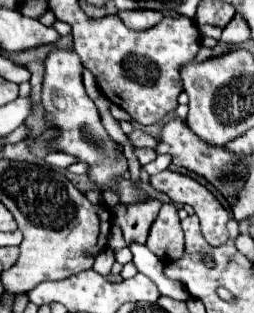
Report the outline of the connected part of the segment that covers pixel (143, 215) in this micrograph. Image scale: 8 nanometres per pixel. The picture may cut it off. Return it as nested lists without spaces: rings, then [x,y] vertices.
[[[148,199],[144,203],[130,203],[130,205],[116,205],[112,209],[114,213],[114,223],[122,227],[126,245],[130,243],[146,243],[150,225],[154,223],[158,211],[160,211],[160,201],[158,199]]]

